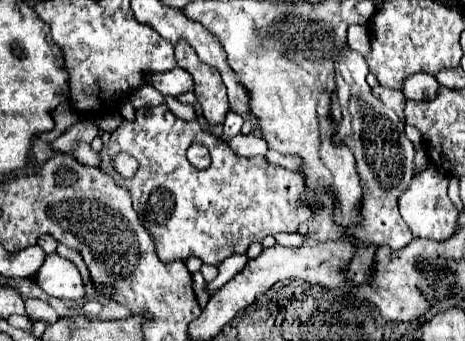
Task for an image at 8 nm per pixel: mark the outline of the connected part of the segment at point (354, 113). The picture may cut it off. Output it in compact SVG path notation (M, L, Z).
M348 46L342 50L342 58L336 60L336 96L340 100L342 106L342 122L338 124L338 136L336 140L342 140L342 144L346 144L358 164L358 174L362 178L362 188L364 188L364 196L362 196L362 224L354 226L350 232L354 232L356 240L364 240L368 244L376 244L376 246L390 246L392 250L400 250L404 246L408 246L412 242L412 232L406 226L406 222L402 220L400 212L398 212L398 198L402 196L402 192L406 190L406 186L410 186L412 178L414 178L414 146L412 142L406 138L404 134L404 120L396 116L394 110L382 110L382 102L370 94L370 86L366 82L368 76L368 64L364 60L364 56L360 56L358 52L350 50Z

